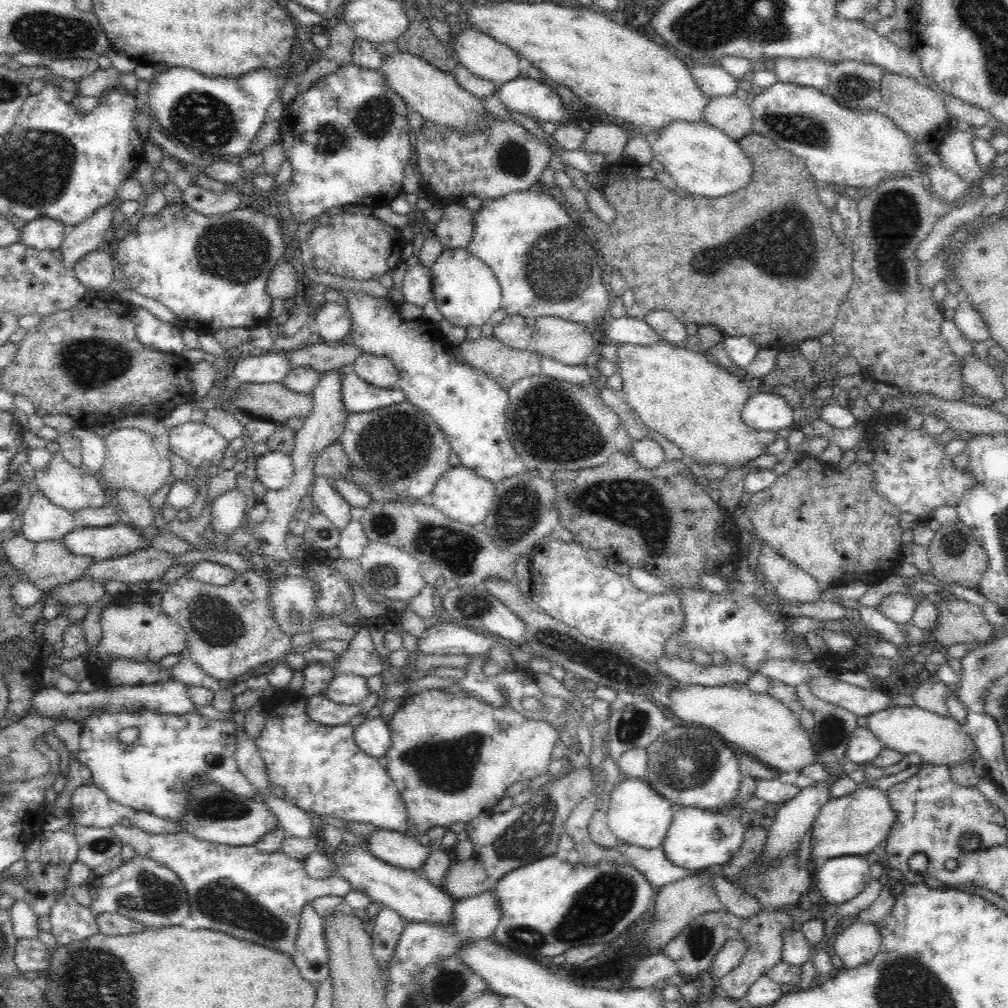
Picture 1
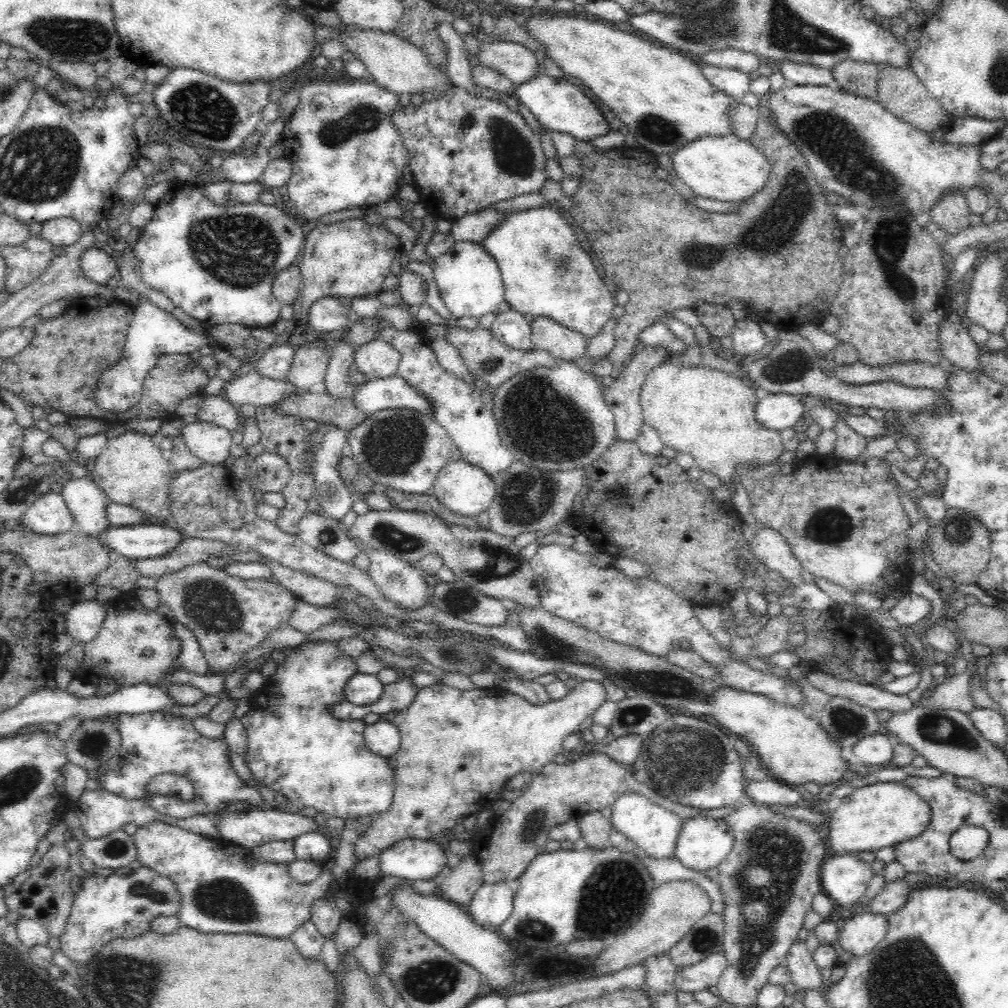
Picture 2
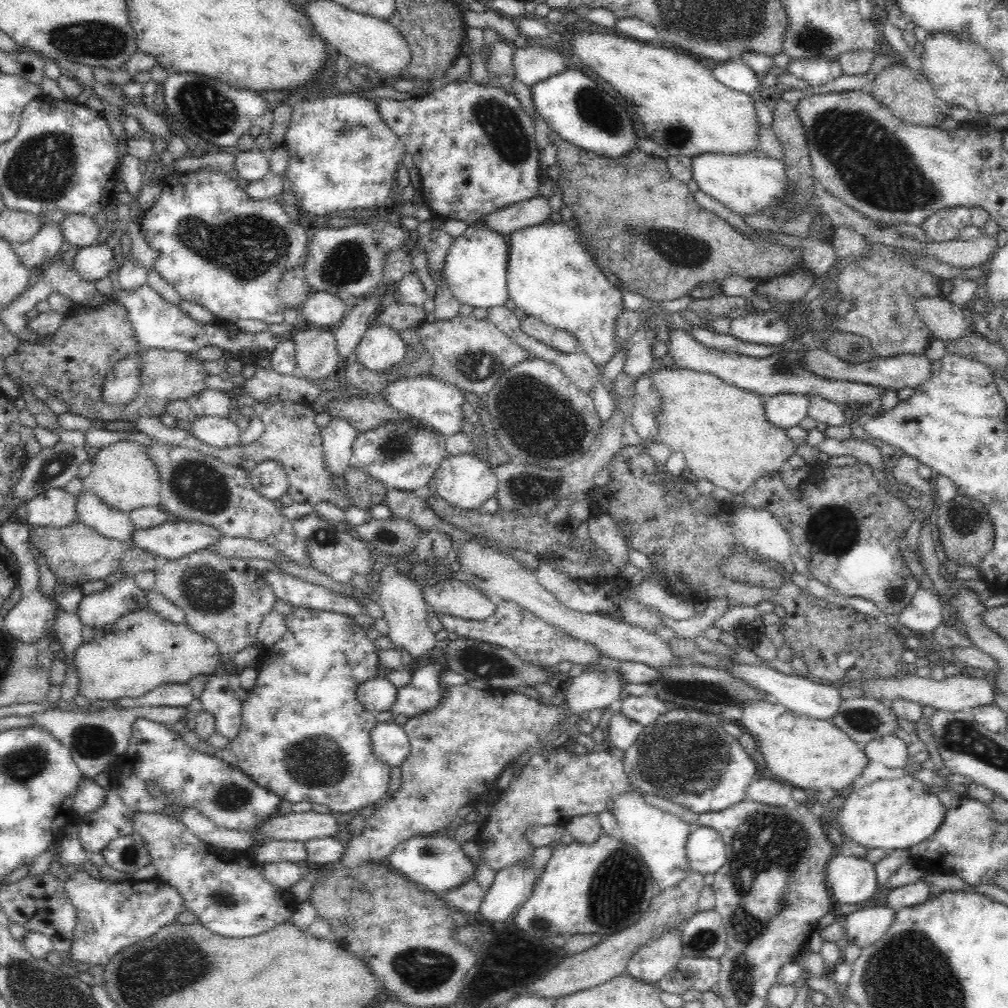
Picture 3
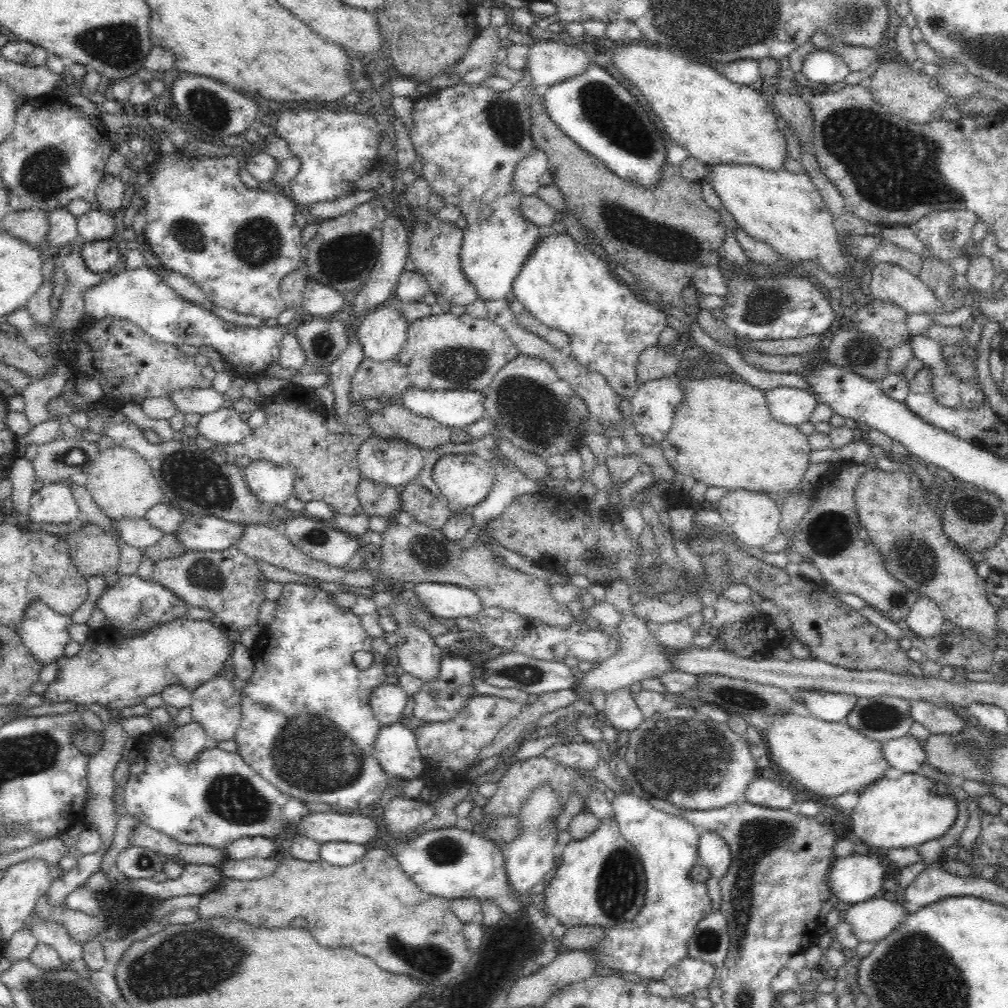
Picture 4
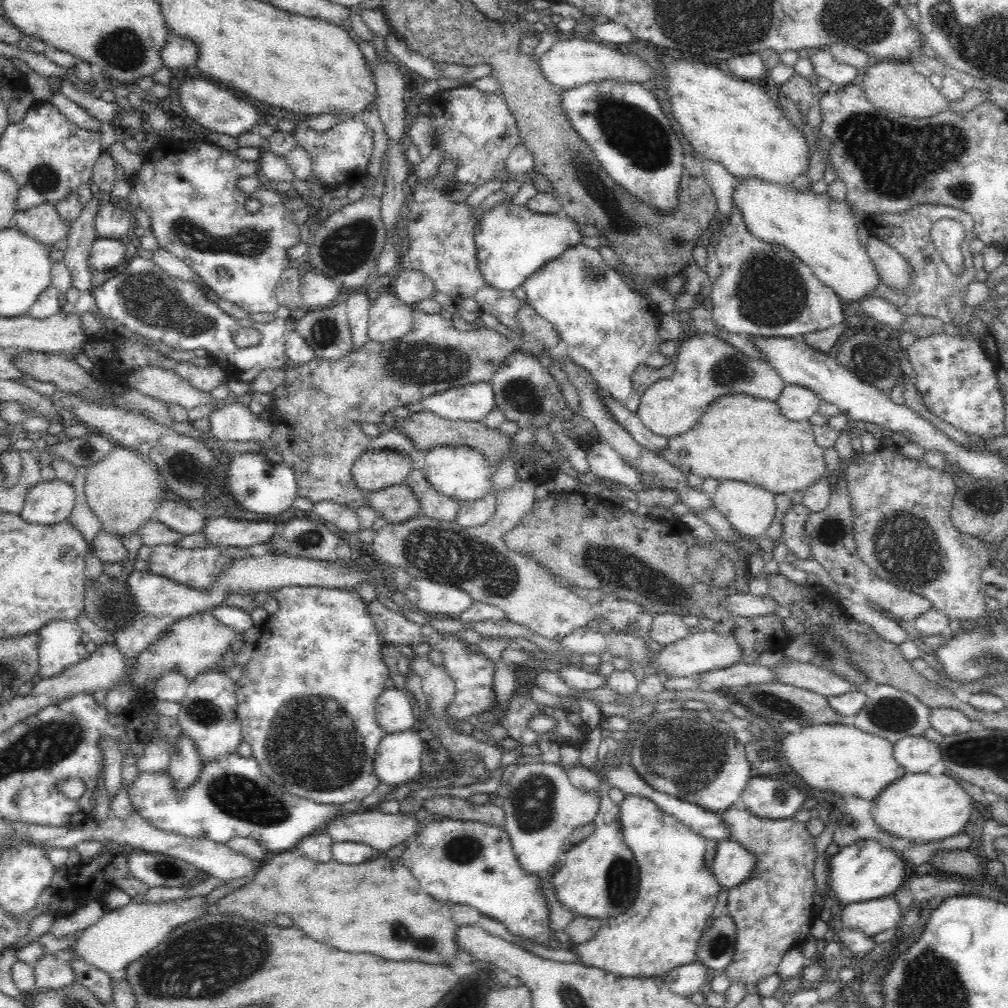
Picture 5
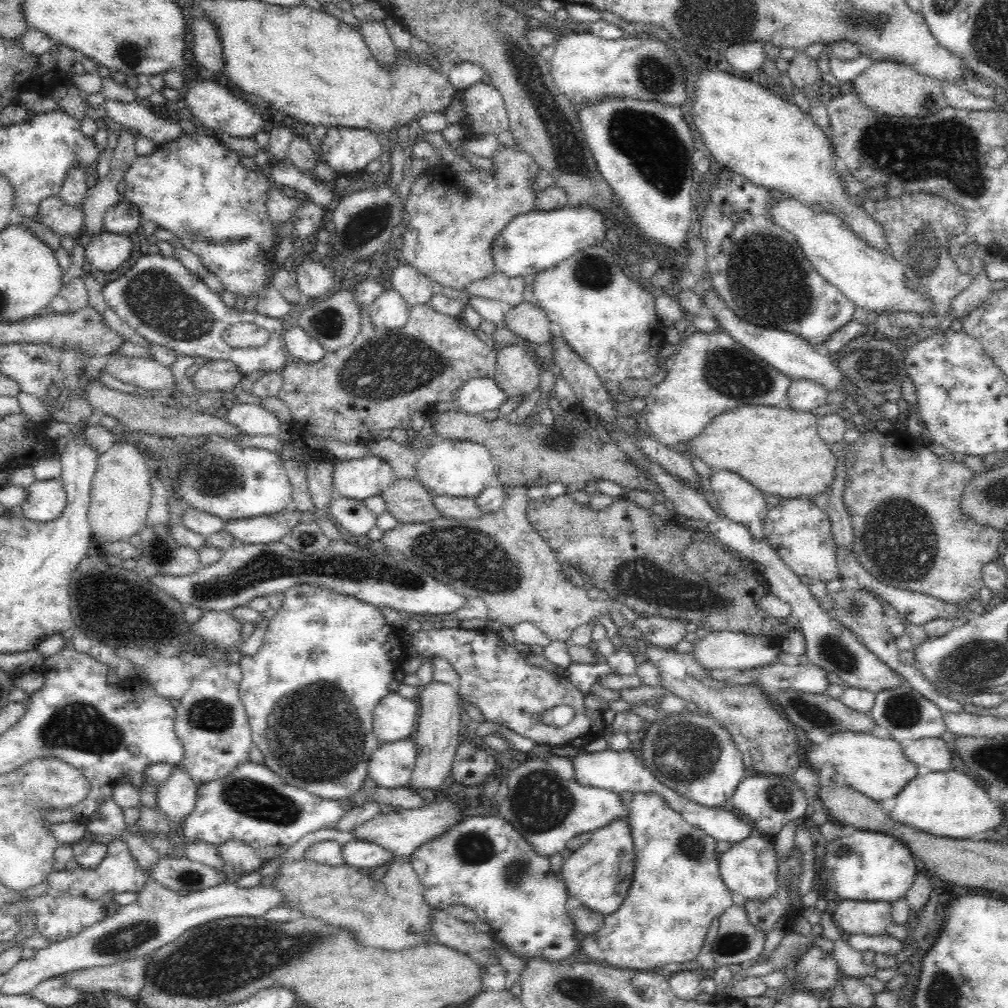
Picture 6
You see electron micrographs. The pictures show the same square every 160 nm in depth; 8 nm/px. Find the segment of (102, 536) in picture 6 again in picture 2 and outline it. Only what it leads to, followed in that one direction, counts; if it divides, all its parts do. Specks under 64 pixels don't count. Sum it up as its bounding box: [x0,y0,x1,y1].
[92,430,173,525]

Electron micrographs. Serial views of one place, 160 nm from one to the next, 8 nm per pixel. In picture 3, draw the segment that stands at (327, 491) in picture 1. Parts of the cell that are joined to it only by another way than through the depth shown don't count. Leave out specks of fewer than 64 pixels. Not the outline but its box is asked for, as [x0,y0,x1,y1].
[321,418,358,480]

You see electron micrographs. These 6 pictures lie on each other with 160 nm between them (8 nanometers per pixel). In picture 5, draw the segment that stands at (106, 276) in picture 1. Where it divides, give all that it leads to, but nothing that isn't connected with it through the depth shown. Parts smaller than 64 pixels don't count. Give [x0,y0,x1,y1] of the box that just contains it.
[89,238,126,277]

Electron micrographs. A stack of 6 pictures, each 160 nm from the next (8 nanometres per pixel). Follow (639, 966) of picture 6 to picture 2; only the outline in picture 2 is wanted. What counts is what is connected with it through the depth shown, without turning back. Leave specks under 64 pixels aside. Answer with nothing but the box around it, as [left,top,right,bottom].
[610,790,683,999]

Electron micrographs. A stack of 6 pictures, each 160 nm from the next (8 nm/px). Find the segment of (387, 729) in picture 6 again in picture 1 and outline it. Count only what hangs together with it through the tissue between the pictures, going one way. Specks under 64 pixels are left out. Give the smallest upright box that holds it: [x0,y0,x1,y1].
[322,674,369,704]

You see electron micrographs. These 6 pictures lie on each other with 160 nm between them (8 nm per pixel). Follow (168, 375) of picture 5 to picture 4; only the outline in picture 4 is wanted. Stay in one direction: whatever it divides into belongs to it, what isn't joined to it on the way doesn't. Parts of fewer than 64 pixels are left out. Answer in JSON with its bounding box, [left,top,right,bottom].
[169,386,228,417]

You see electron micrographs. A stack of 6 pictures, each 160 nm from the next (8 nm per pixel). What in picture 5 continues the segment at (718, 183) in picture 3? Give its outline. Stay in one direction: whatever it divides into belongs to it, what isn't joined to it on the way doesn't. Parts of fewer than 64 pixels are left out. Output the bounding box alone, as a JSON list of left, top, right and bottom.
[732,176,880,307]

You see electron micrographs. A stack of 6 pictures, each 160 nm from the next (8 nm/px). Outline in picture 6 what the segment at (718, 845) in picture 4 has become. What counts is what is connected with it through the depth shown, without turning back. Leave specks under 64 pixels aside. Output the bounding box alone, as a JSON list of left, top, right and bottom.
[718,831,778,900]

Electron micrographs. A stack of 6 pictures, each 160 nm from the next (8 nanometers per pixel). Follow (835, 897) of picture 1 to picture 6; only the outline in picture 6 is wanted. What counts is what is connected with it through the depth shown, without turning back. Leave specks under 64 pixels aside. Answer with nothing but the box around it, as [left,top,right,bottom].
[824,829,916,902]

